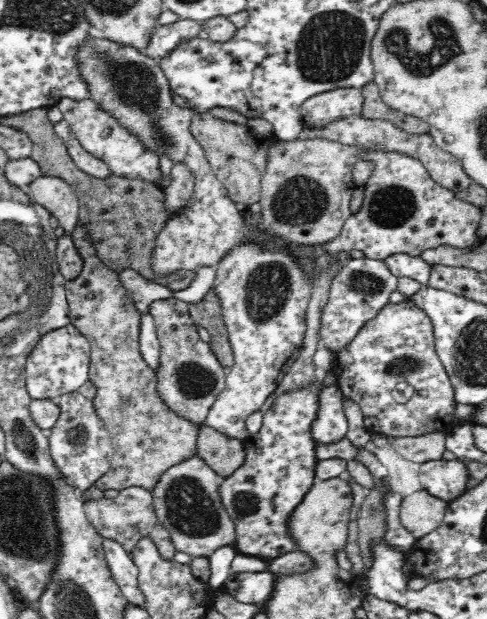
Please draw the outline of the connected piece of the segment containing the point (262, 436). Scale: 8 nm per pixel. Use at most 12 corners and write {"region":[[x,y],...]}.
{"region":[[317,381],[275,398],[219,488],[236,550],[296,551],[313,486]]}

